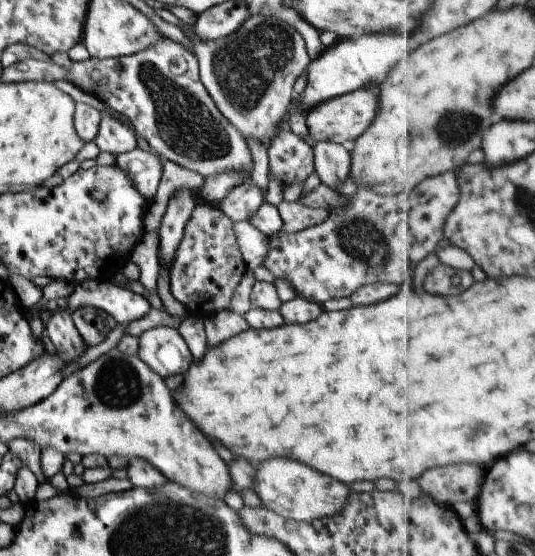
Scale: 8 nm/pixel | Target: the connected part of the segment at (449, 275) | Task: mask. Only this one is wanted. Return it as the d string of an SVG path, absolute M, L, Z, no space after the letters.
M440 262L440 265L428 276L426 289L436 295L454 295L470 289L476 283L470 271L462 271Z

